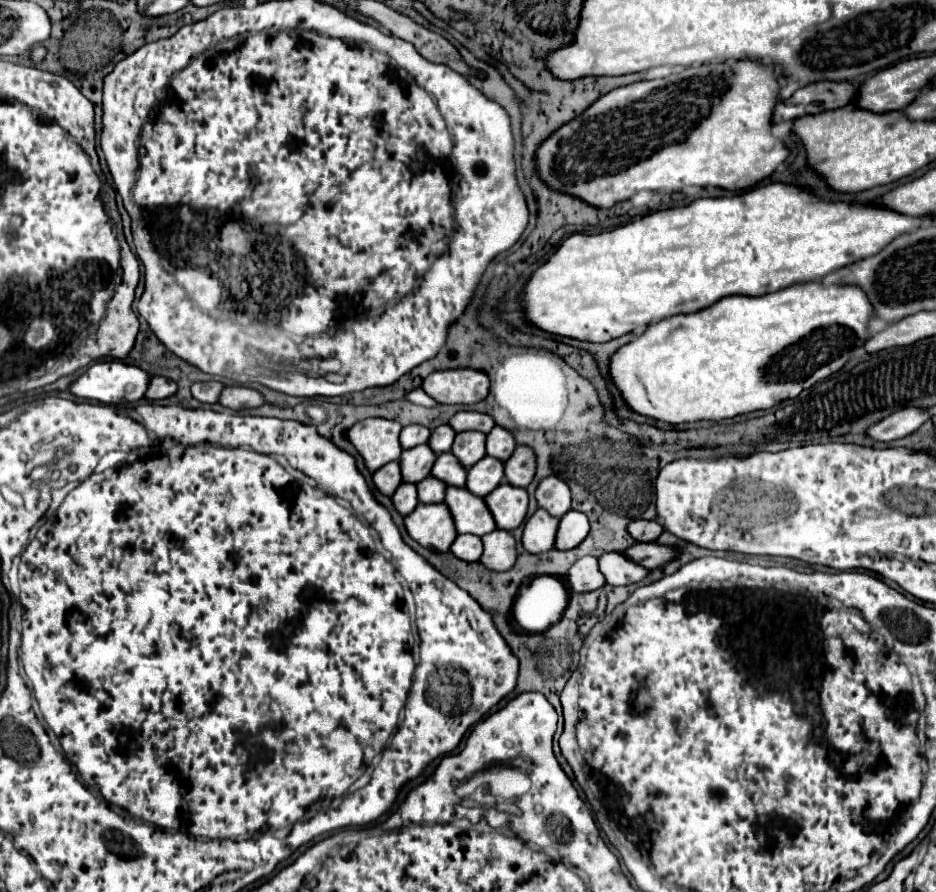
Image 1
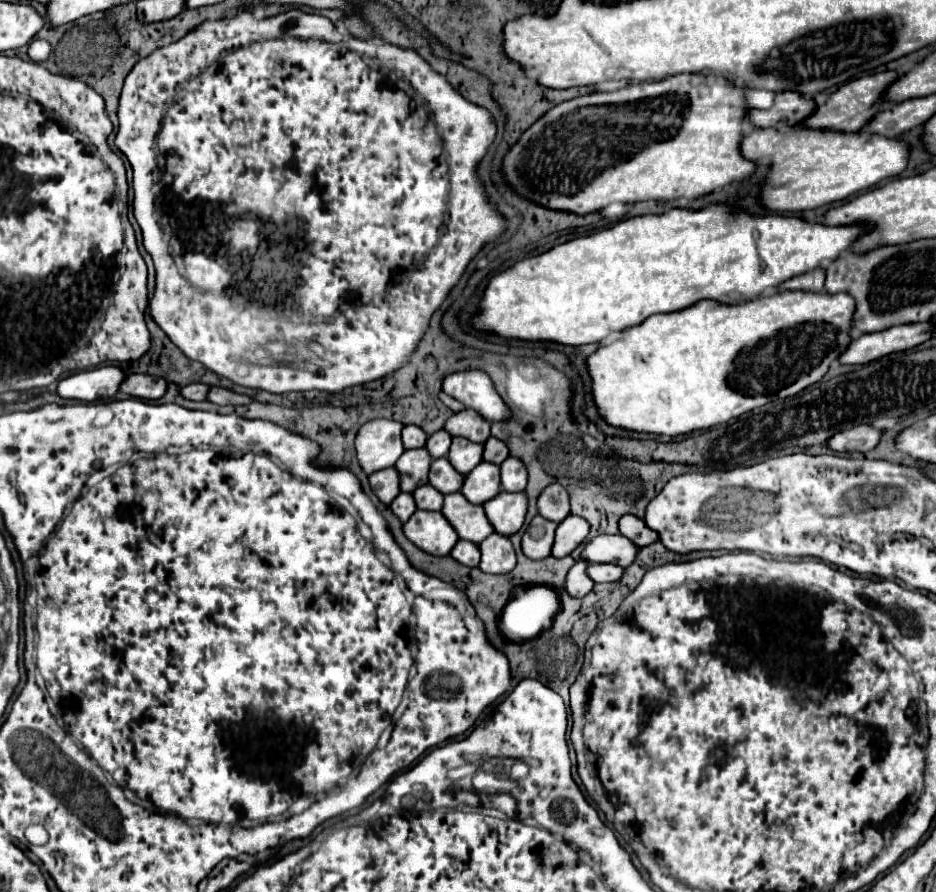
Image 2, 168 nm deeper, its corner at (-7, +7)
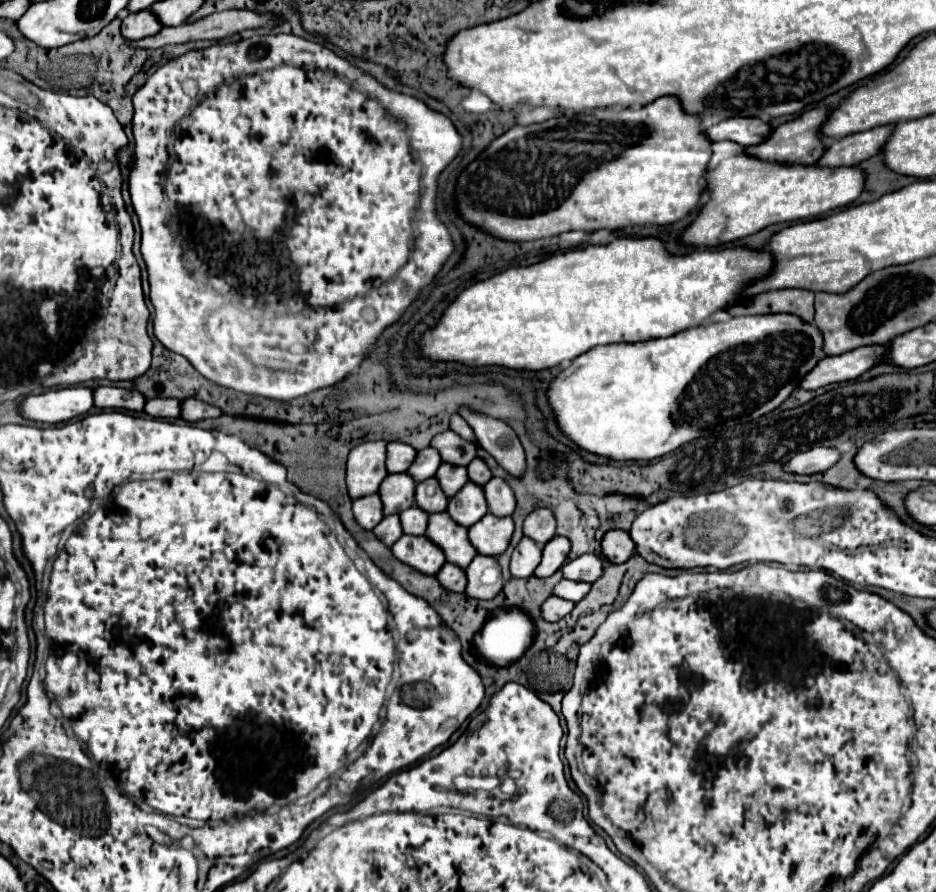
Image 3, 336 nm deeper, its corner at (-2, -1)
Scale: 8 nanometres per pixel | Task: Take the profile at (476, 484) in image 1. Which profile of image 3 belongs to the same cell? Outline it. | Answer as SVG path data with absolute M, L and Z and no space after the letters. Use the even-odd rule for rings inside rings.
M470 482L466 486L462 486L458 496L450 498L446 510L458 524L470 528L472 524L476 524L488 512L486 496L482 496L482 486L470 484Z

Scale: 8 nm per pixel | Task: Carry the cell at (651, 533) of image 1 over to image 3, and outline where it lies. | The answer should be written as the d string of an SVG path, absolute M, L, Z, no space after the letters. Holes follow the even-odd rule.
M620 528L606 532L606 536L602 538L602 554L610 562L626 562L634 554L634 542L630 540L630 534Z

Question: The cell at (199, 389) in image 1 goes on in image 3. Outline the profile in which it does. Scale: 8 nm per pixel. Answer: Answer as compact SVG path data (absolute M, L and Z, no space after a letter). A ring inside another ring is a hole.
M154 398L146 402L144 412L152 418L180 418L182 402L174 398Z

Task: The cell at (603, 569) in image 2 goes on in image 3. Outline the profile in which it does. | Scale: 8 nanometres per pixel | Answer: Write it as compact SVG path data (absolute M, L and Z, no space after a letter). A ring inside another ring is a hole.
M562 580L560 584L556 584L554 592L556 596L560 598L566 598L566 600L572 600L572 602L580 602L588 592L590 592L592 584L584 584L584 582L574 582L574 580Z

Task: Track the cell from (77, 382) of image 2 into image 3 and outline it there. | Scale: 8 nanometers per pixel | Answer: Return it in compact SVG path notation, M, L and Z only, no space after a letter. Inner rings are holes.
M70 386L28 396L20 404L20 414L36 422L58 424L94 408L94 390L86 386Z

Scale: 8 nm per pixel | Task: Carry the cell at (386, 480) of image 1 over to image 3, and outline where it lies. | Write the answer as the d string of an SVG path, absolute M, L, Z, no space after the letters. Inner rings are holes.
M378 492L364 496L360 500L354 500L352 510L354 510L354 518L358 520L358 524L366 530L372 530L384 518L382 516L382 500L380 500Z

